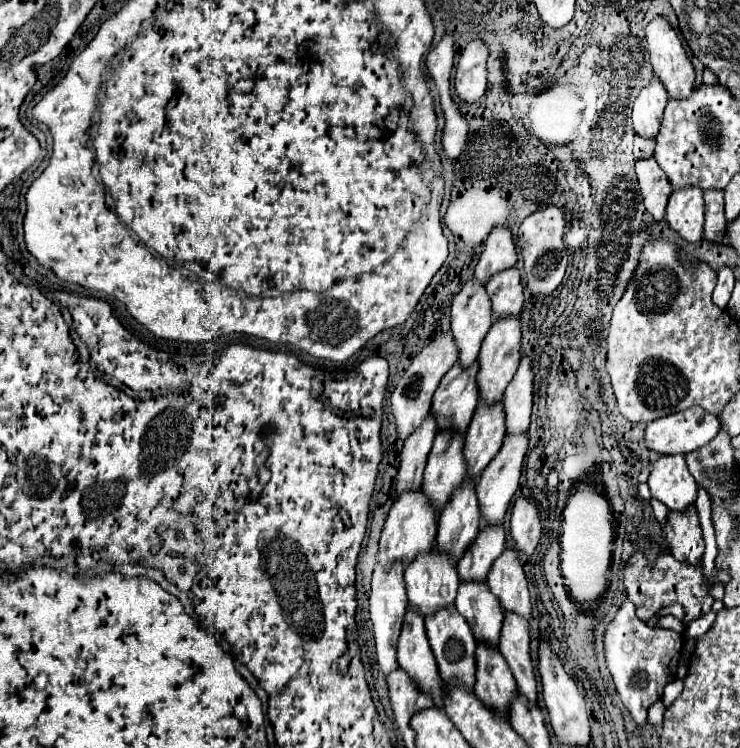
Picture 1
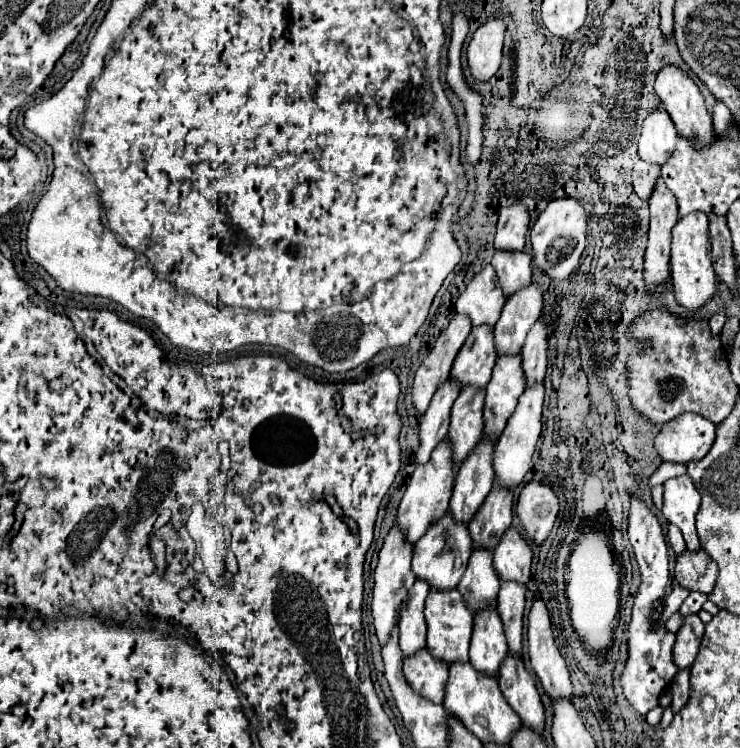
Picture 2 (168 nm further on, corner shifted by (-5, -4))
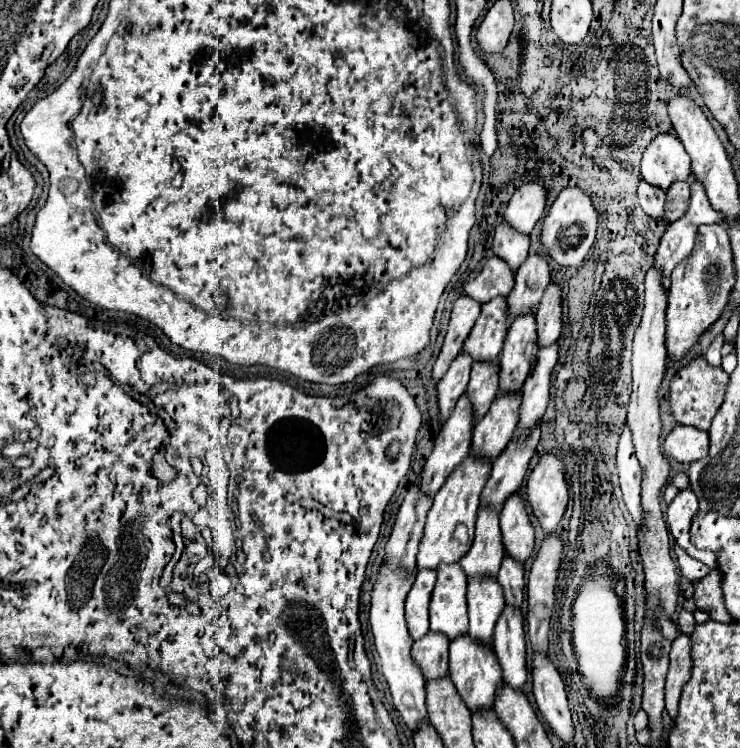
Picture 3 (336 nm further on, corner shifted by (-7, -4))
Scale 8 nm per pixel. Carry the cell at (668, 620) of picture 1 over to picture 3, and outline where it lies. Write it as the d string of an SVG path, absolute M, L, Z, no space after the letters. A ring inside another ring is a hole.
M680 610L680 614L678 614L678 626L682 628L684 634L690 634L694 630L694 626L696 626L694 616L690 612L686 612L686 610Z

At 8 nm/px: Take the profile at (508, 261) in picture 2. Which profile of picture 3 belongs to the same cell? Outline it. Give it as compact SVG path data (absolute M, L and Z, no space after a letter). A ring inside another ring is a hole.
M502 222L502 224L496 226L492 250L494 250L496 256L504 258L514 270L522 264L522 260L526 260L528 248L530 248L530 238L526 234L516 232L506 222Z

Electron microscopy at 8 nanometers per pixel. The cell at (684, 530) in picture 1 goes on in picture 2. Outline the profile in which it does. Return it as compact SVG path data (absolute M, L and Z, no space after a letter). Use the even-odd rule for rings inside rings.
M688 548L676 560L676 582L686 590L712 592L718 576L718 566L700 548L690 552Z

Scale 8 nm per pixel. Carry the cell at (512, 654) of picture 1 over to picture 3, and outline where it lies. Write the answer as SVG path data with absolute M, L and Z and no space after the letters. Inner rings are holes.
M506 554L498 572L498 582L504 588L506 604L520 606L524 600L524 566Z

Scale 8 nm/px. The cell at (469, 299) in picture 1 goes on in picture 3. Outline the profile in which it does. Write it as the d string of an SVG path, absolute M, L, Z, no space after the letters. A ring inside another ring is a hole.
M492 256L484 264L482 272L464 286L464 292L478 300L480 304L484 304L496 296L508 296L512 288L514 288L512 268L498 256Z

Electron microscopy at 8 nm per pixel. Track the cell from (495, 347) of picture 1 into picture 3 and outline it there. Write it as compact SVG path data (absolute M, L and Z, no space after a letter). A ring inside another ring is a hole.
M530 254L516 270L516 286L508 294L508 320L536 310L540 296L550 282L550 268L542 254Z

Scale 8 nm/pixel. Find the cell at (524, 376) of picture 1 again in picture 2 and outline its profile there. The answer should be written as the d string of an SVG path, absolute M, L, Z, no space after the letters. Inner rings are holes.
M538 320L526 338L522 348L522 372L526 378L526 388L544 382L546 364L548 364L548 344L546 344L546 326Z

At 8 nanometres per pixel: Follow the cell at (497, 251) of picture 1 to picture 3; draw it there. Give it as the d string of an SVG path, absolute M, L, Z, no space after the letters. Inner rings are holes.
M528 182L520 186L508 202L504 220L512 224L512 228L516 228L518 232L530 234L534 224L544 214L546 198L548 198L548 190L538 182Z

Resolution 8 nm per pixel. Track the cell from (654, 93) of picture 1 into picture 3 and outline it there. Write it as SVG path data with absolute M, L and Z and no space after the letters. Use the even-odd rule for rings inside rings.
M658 134L642 156L640 174L644 182L668 192L674 182L690 178L690 156L674 134Z

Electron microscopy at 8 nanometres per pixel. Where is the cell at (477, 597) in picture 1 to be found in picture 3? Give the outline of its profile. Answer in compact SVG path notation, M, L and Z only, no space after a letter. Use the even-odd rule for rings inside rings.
M480 506L476 518L474 542L466 552L466 556L460 560L460 564L468 576L476 574L496 576L502 558L504 558L504 544L502 544L498 512L490 506Z

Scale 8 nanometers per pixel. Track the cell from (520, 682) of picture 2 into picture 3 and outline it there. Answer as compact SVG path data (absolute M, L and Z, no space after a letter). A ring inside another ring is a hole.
M506 606L494 628L494 652L504 672L504 682L512 688L524 688L526 684L526 642L524 642L524 618L518 606Z

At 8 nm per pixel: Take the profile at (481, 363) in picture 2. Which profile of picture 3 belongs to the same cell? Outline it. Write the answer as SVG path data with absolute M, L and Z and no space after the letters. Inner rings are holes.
M504 296L482 304L480 318L464 342L464 352L468 352L474 360L494 360L500 354L510 324L506 310L508 304Z

